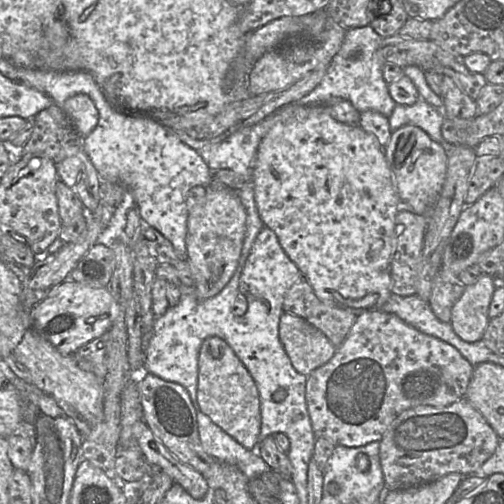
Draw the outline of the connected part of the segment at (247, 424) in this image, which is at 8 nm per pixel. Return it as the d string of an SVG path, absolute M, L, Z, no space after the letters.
M217 336L206 338L198 355L197 402L213 423L219 426L239 444L250 451L256 451L261 439L261 412L257 386L251 374L236 356L226 341Z

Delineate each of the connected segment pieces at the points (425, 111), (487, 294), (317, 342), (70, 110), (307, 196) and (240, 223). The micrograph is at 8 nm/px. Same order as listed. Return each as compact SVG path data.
M420 99L411 106L396 103L388 121L392 132L405 125L414 125L421 128L432 140L438 142L448 155L448 152L453 152L457 145L446 141L441 133L444 118L442 110L438 110Z
M483 274L479 280L465 286L462 296L453 303L450 324L460 339L475 343L482 339L490 320L489 306L498 281Z
M285 311L279 321L279 339L295 370L305 376L326 364L337 350L319 329Z
M75 95L67 99L61 107L82 137L89 135L98 124L98 110L87 95Z
M291 104L279 111L279 121L261 140L253 165L253 190L256 208L264 226L275 232L279 243L288 257L299 268L312 286L317 297L328 305L351 310L355 315L365 311L381 310L392 295L390 268L396 247L395 216L401 209L409 209L398 195L391 169L385 158L383 147L376 138L360 126L347 125L335 120L324 105Z
M213 180L206 187L205 197L189 212L185 259L192 267L198 299L215 296L233 277L242 254L246 220L247 213L237 192Z

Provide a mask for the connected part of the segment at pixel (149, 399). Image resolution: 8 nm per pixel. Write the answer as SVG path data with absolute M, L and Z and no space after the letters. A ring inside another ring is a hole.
M145 372L137 381L142 418L153 434L182 463L196 470L202 476L217 461L203 448L194 406L187 390L176 382L164 380L152 373Z

